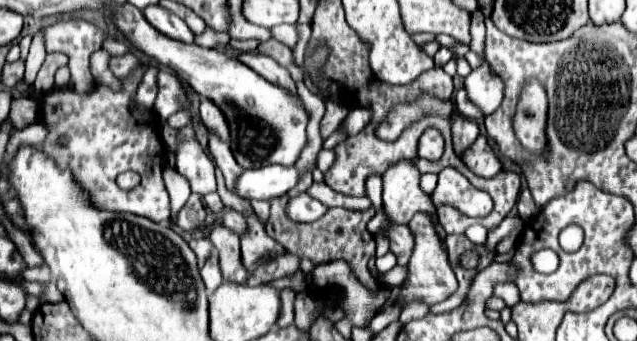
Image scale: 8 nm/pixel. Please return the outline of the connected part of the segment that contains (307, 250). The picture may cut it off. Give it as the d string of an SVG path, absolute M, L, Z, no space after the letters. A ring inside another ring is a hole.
M277 197L277 199L271 201L273 223L265 225L267 233L277 243L281 243L289 253L309 257L315 263L327 263L327 261L333 261L333 259L345 259L345 261L351 263L351 267L353 267L353 271L355 271L355 275L359 277L361 283L365 283L371 289L377 287L377 281L371 277L371 273L367 269L369 259L375 255L375 239L367 231L367 221L373 217L375 209L347 211L347 209L341 209L341 207L333 207L321 219L317 219L313 223L295 223L285 215L285 203L287 203L287 197Z

